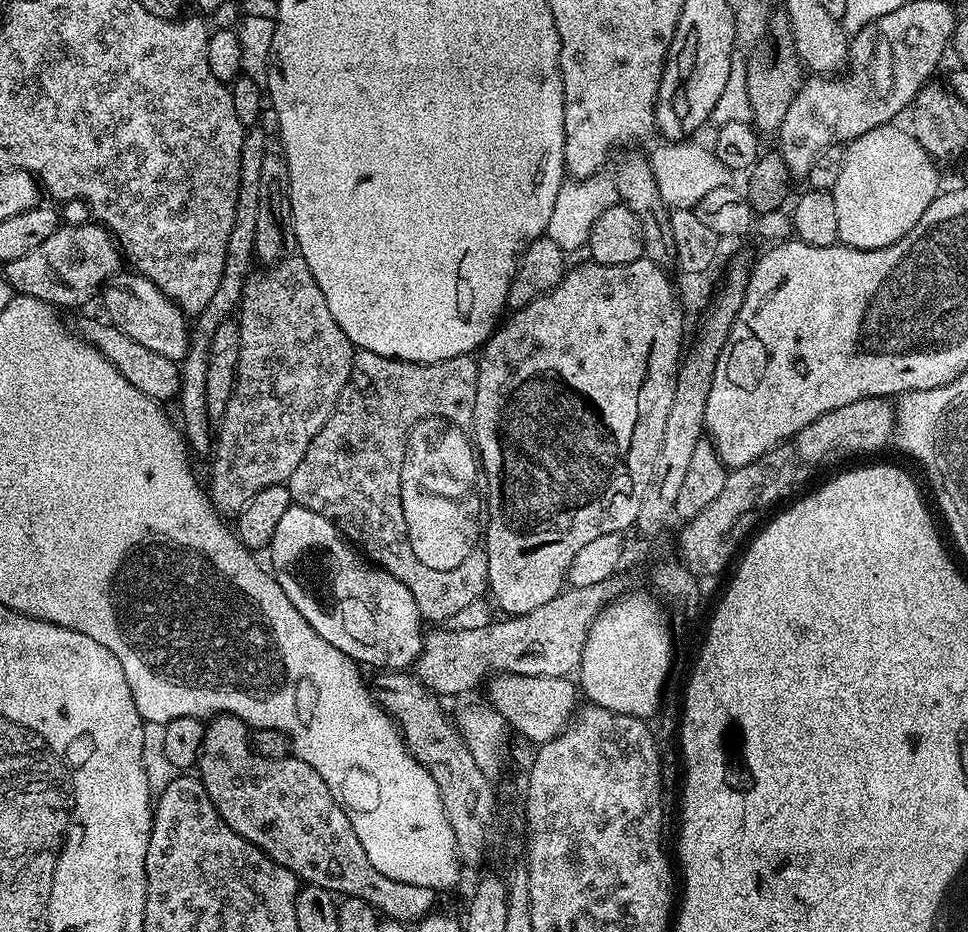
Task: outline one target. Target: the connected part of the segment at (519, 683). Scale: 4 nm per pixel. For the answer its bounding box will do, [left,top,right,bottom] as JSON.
[487,672,578,746]

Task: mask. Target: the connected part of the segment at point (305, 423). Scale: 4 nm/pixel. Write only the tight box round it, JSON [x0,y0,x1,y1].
[210,258,354,514]

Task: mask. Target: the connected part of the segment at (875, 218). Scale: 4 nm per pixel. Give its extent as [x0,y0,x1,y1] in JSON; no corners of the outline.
[831,124,940,249]

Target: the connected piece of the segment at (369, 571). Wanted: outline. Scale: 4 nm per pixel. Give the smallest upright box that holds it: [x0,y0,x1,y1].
[266,506,424,670]

